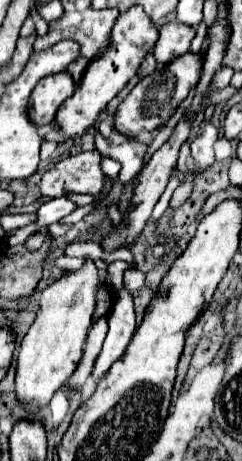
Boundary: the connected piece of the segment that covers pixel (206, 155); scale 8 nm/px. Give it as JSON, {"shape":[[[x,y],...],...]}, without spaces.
{"shape":[[[204,119],[200,123],[200,131],[198,131],[196,139],[190,143],[196,167],[206,169],[206,167],[212,165],[212,161],[214,161],[214,149],[212,149],[212,145],[214,145],[216,139],[218,139],[218,129],[212,125],[210,119]]]}

